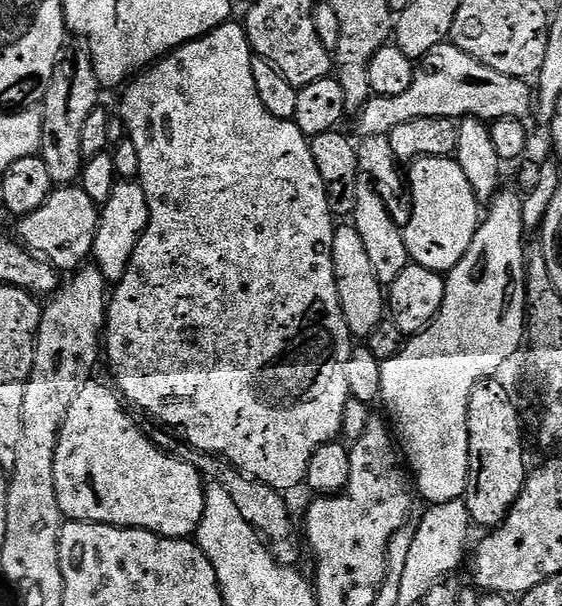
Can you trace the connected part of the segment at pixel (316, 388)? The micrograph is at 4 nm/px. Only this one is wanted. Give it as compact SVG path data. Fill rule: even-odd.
M225 22L217 29L210 31L208 35L189 41L178 47L176 51L170 51L154 65L134 76L133 81L128 82L122 92L122 94L124 93L123 104L117 109L117 115L123 119L126 127L126 138L137 149L137 157L141 161L137 182L145 189L145 197L149 201L149 225L145 229L145 233L141 233L141 241L137 241L137 249L133 249L133 257L129 261L129 269L125 269L125 277L121 277L121 281L114 284L109 295L105 320L105 363L107 359L108 365L111 366L111 375L115 378L116 384L114 383L114 386L117 388L118 394L132 408L134 408L133 406L140 407L141 410L148 411L153 418L160 419L161 422L168 423L171 427L176 427L180 431L178 434L182 436L185 442L191 447L196 447L198 451L218 455L234 465L244 475L250 475L251 478L278 491L291 493L294 487L300 486L302 488L304 486L309 461L313 457L313 453L317 453L317 449L321 449L321 445L336 442L340 438L343 430L343 418L345 417L345 405L351 398L349 385L345 378L345 365L349 362L353 350L353 336L349 325L345 325L345 317L337 293L337 281L333 273L333 257L331 254L333 253L333 237L335 236L337 219L329 209L329 197L325 197L325 181L321 181L321 173L317 173L317 161L313 161L310 138L303 135L301 129L297 129L295 122L273 117L273 113L269 113L265 109L265 105L261 105L261 97L257 97L257 84L253 82L253 69L251 68L253 52L247 40L247 29L242 22L235 22Z

